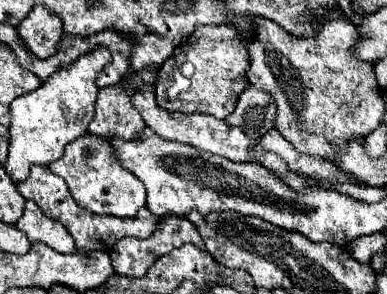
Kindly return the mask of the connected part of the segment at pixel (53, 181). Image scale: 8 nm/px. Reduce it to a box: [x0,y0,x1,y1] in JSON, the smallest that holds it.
[17,165,161,251]

